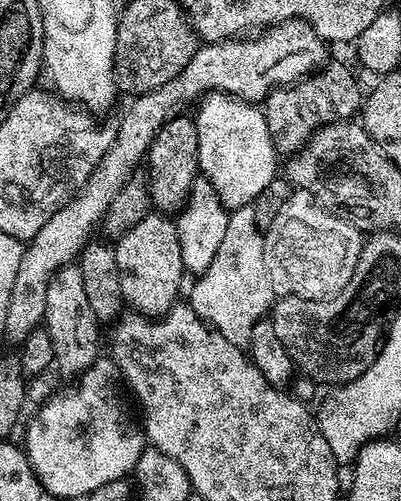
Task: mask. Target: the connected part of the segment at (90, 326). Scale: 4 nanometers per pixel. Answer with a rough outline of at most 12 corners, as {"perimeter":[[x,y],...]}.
{"perimeter":[[79,267],[46,286],[54,364],[79,377],[101,355]]}

